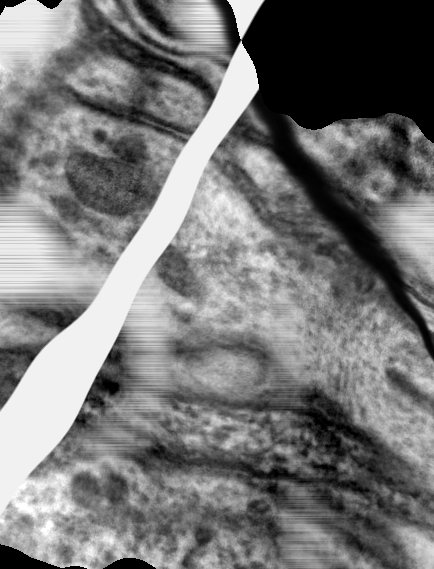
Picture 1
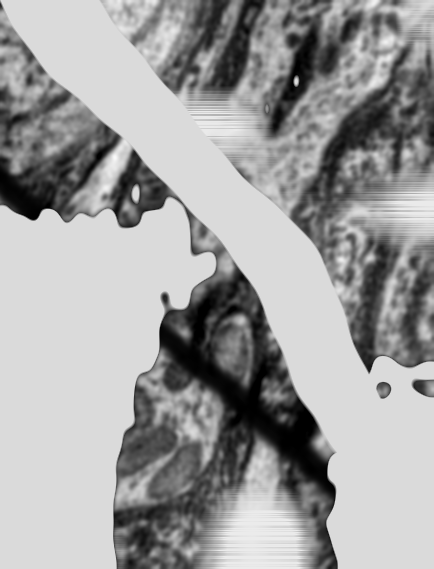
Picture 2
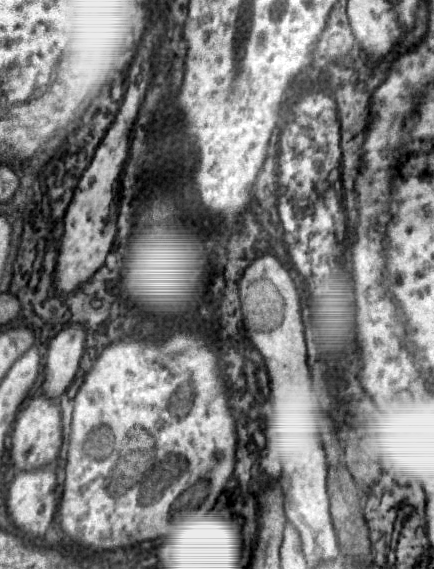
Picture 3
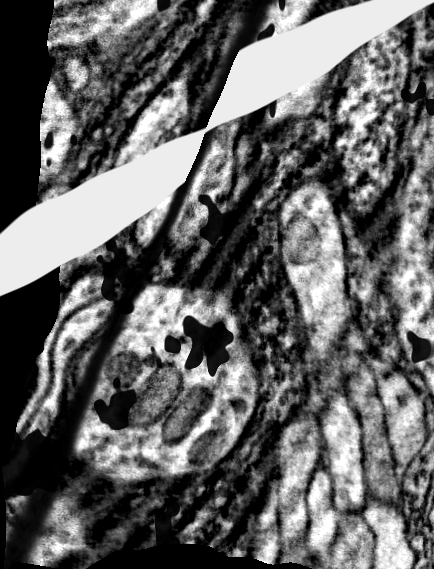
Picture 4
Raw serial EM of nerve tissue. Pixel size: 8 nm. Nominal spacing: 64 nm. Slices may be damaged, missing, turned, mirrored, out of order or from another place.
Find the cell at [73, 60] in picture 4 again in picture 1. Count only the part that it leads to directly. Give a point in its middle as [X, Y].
[377, 184]

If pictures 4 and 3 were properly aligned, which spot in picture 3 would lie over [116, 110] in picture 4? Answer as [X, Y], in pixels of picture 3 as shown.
[48, 211]

